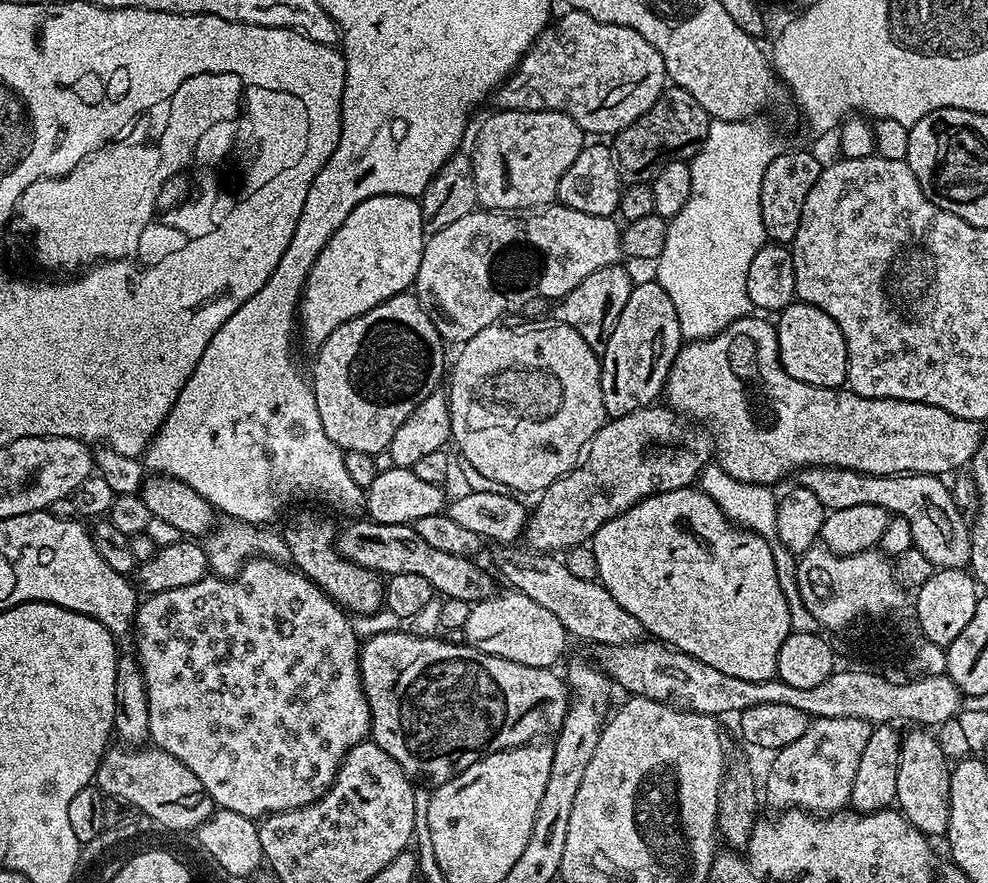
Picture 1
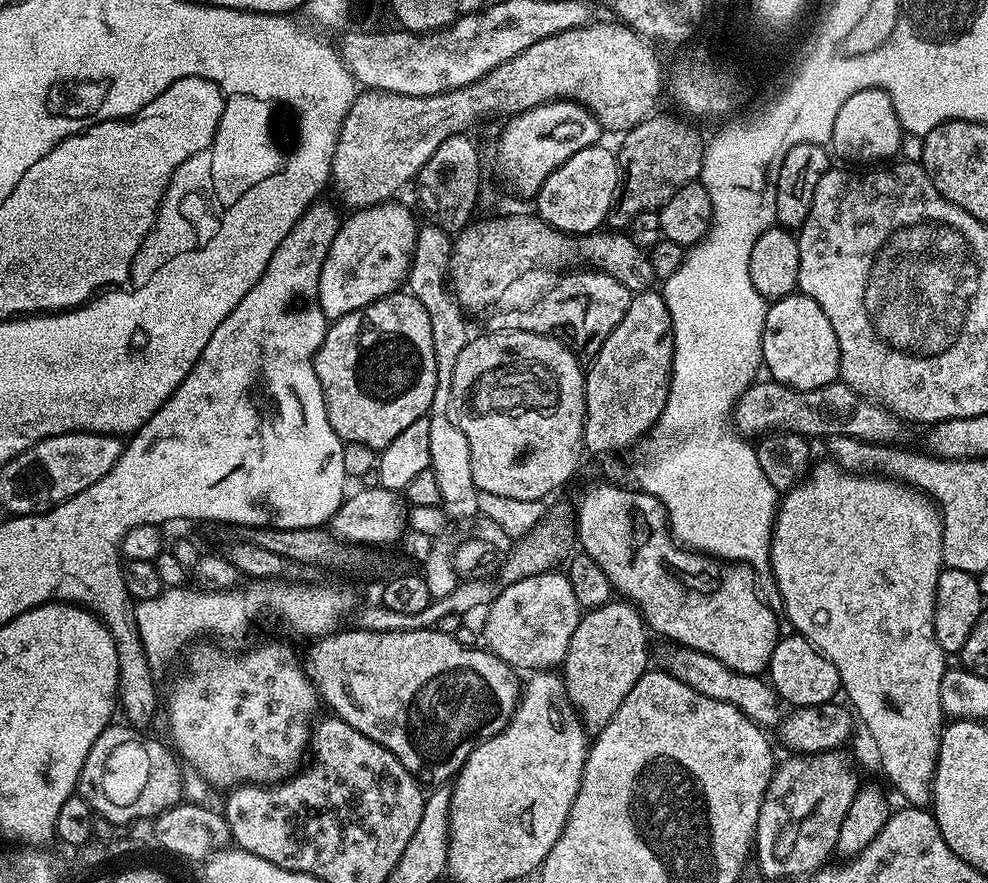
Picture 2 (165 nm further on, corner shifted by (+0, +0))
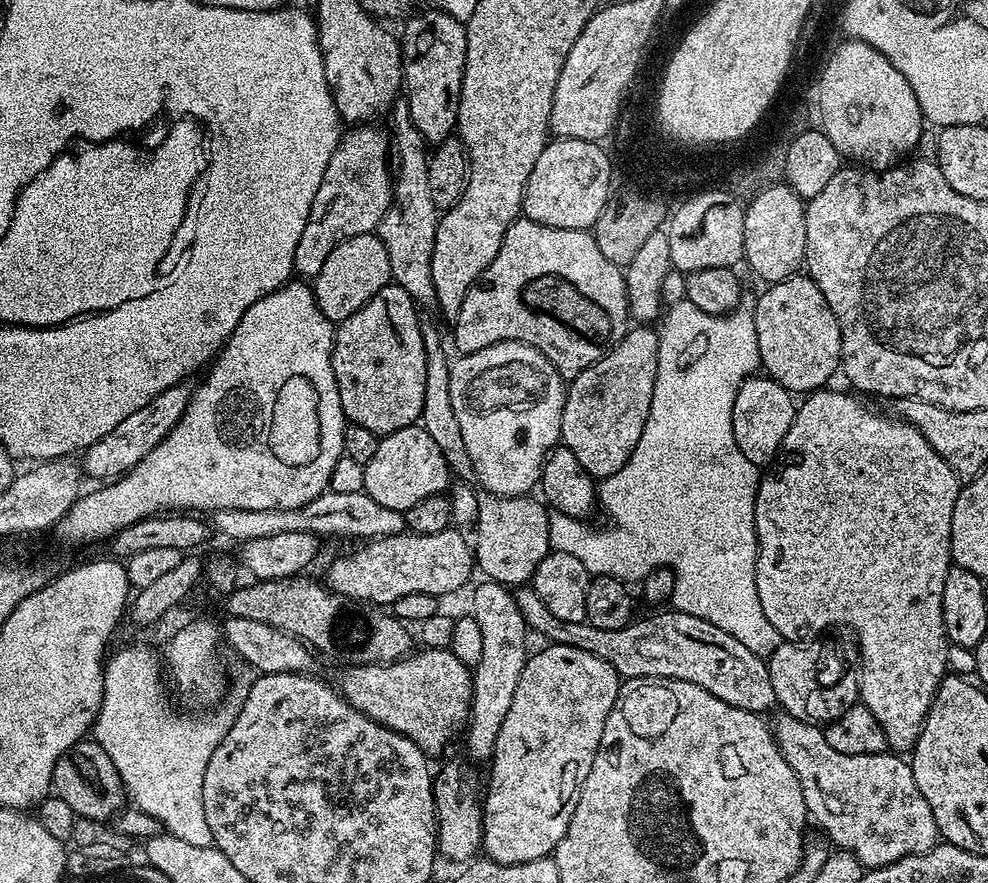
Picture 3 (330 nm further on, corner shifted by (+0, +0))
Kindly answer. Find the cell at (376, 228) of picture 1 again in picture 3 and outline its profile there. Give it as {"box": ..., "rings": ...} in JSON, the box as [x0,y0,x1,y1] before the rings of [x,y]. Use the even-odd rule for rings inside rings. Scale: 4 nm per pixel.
{"box":[314,235,391,322],"rings":[[[379,235],[355,236],[342,242],[326,258],[326,266],[322,266],[314,281],[316,301],[328,320],[339,322],[370,302],[391,280],[390,254]]]}

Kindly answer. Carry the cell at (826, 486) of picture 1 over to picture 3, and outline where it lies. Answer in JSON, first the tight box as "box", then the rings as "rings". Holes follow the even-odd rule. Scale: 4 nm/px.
{"box":[732,374,797,466],"rings":[[[753,374],[740,383],[740,389],[734,398],[732,415],[734,442],[738,442],[738,450],[742,450],[742,454],[746,454],[750,462],[758,466],[768,466],[777,459],[778,453],[783,449],[792,419],[796,416],[797,405],[792,404],[792,400],[793,393],[781,386],[777,380],[764,374]]]}

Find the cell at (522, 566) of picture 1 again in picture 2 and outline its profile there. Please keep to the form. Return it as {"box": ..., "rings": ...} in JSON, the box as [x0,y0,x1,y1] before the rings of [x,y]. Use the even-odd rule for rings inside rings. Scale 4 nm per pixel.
{"box":[670,646,782,730],"rings":[[[680,646],[675,650],[677,652],[672,656],[670,675],[678,678],[678,682],[698,690],[698,694],[706,694],[706,698],[733,704],[741,714],[765,730],[771,730],[772,727],[775,729],[781,723],[782,701],[767,679],[736,672],[733,668],[727,668],[725,664],[718,662],[718,658],[693,648]]]}

